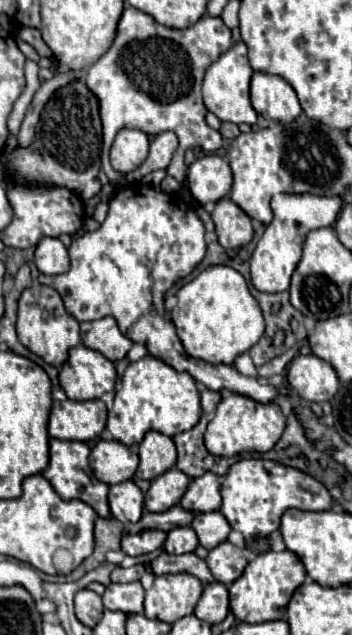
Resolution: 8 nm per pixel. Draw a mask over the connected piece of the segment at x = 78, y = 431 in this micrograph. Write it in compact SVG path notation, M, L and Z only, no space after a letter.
M102 400L54 402L48 434L58 440L94 440L106 426L106 406Z

